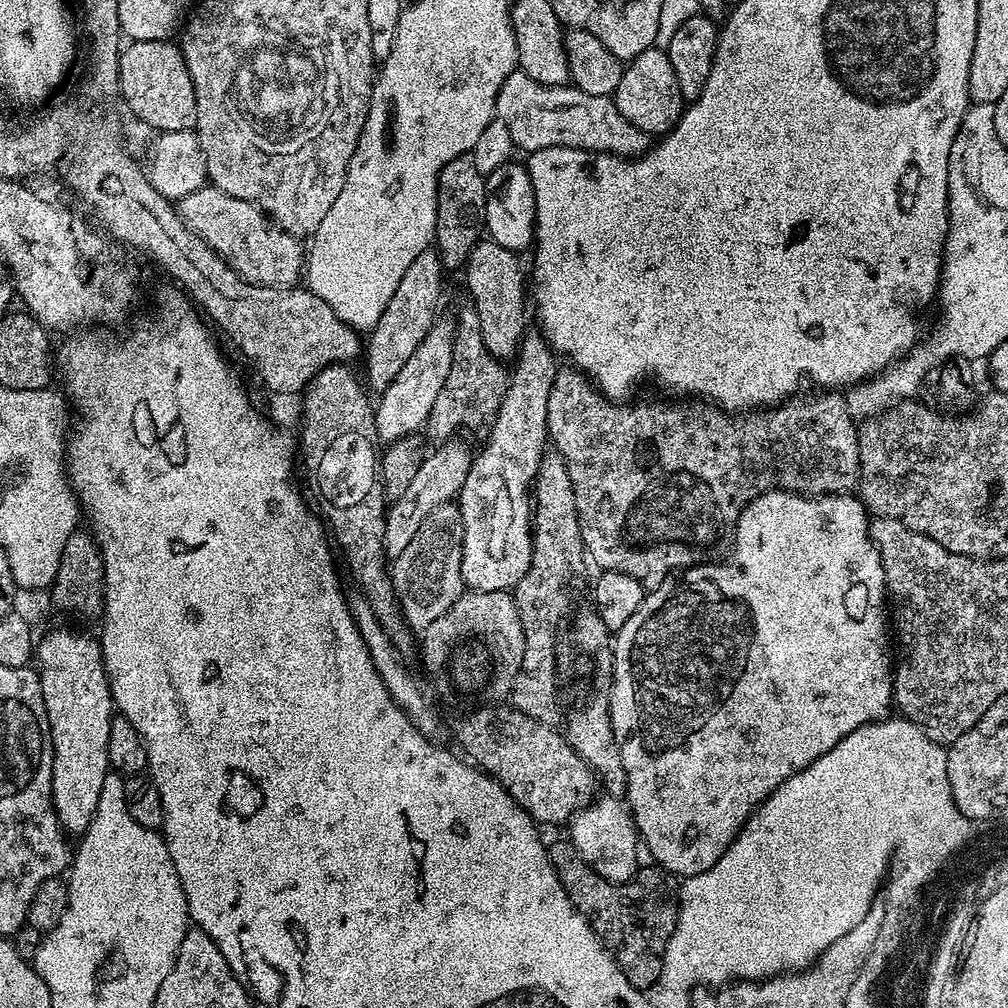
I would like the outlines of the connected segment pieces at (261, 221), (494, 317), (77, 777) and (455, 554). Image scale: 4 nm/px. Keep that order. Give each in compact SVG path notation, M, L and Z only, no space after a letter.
M211 184L186 194L178 202L181 220L211 246L244 280L272 287L295 285L304 268L301 241L273 224L256 204L234 198Z
M490 238L477 240L468 255L468 292L472 295L470 304L475 308L482 338L487 350L501 362L508 362L517 355L524 327L524 296L526 300L526 276L520 273L520 259L517 253L506 246L498 246Z
M56 628L38 640L38 671L42 686L42 702L46 706L48 729L52 739L52 805L61 829L69 837L83 837L84 831L96 813L98 794L102 794L102 782L106 782L110 765L108 763L108 742L110 726L114 715L112 691L104 669L100 641L95 635L75 632L72 628Z
M456 502L435 506L429 512L410 544L390 564L392 585L404 615L413 630L423 630L434 622L460 597L466 585L462 578L463 524L460 505Z

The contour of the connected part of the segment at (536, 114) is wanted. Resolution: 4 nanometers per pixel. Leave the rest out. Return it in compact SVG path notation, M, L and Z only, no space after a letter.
M519 70L502 82L496 99L496 116L506 122L513 145L517 149L524 148L525 153L562 146L631 158L641 156L650 147L649 133L626 122L616 108L615 99L586 94L568 84L534 82L534 78Z

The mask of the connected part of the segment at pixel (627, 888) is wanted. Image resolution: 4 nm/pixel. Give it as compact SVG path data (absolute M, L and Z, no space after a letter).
M563 839L547 845L548 860L554 874L558 874L558 882L562 882L570 902L574 902L586 917L588 925L616 959L616 965L628 981L638 989L651 989L652 984L658 982L658 974L662 974L664 951L678 922L680 894L677 877L665 868L652 866L648 880L641 884L636 878L626 884L611 884L580 857L571 839Z

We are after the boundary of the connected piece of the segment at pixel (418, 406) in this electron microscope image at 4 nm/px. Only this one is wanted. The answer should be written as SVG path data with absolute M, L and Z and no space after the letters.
M437 318L430 326L428 333L410 360L398 370L398 376L386 391L379 395L374 411L377 437L384 439L385 443L413 435L427 423L430 410L438 398L438 392L450 371L451 355L453 353L455 338L455 323L450 319Z

